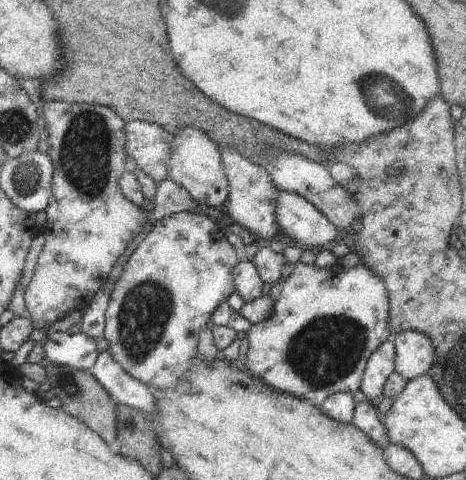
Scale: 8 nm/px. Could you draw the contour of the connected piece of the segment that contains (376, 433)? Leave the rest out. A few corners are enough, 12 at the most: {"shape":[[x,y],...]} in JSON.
{"shape":[[356,402],[350,423],[381,450],[389,443],[373,403]]}

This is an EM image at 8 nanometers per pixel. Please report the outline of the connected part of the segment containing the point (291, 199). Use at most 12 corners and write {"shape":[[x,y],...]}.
{"shape":[[279,191],[279,230],[312,251],[337,229],[307,199]]}

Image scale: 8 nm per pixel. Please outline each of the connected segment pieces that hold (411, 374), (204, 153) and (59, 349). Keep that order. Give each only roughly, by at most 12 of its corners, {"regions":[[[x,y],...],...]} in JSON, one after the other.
{"regions":[[[422,332],[391,338],[394,371],[406,381],[425,375],[434,344]],[[189,127],[175,137],[170,180],[199,205],[223,207],[217,146]],[[59,330],[43,347],[54,368],[90,371],[100,355],[83,331]]]}

